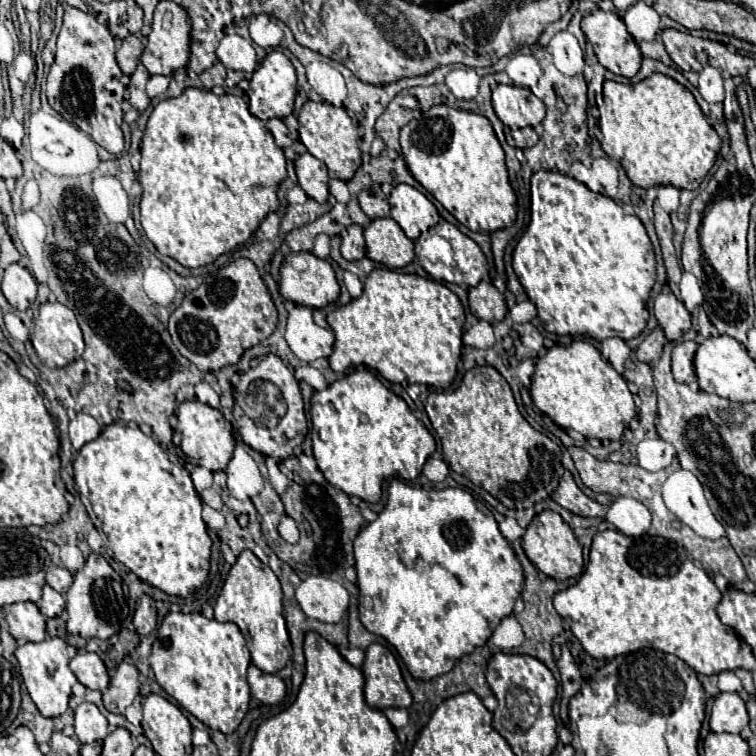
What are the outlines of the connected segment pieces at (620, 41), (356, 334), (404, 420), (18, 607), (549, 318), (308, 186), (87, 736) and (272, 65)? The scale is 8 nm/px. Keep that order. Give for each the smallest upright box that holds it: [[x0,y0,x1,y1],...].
[[582,9,642,77],[326,269,464,387],[310,369,436,503],[6,601,46,643],[512,169,656,341],[294,153,328,203],[76,703,108,743],[246,51,296,121]]

